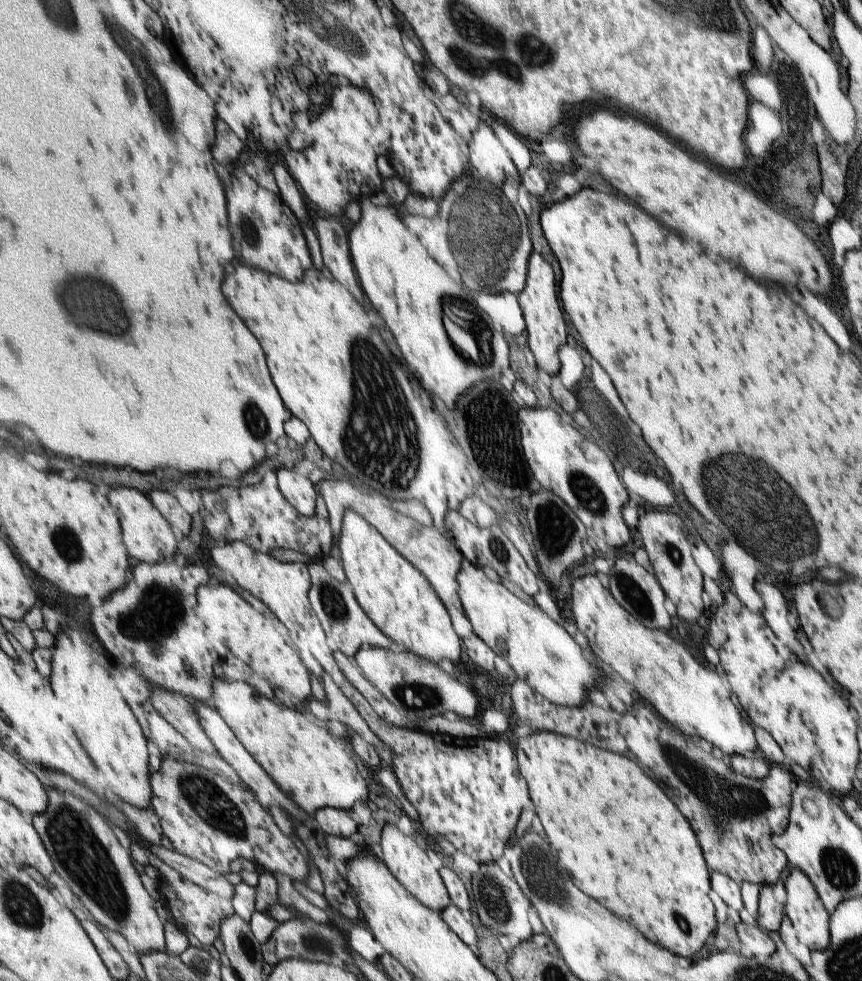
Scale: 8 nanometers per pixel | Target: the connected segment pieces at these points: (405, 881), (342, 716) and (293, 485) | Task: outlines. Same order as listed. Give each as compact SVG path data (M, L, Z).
M388 823L383 827L380 846L382 862L386 863L394 878L397 878L398 882L401 882L402 886L405 886L406 890L414 895L414 898L420 900L424 906L430 907L430 910L440 913L446 909L446 906L450 904L450 896L448 896L446 886L444 886L440 874L438 874L438 870L432 866L428 854L414 842L412 836L402 834L396 825Z
M324 670L322 674L322 680L327 692L327 698L329 700L329 708L332 712L332 718L338 718L342 723L345 723L348 728L354 732L357 732L366 742L373 744L379 752L386 752L387 757L391 754L391 751L387 748L385 743L381 741L368 726L368 723L363 719L360 713L356 713L357 708L351 702L351 698L344 692L341 684L332 676L328 671Z
M280 467L278 469L282 492L293 502L302 514L314 516L317 513L318 497L316 486L296 468Z

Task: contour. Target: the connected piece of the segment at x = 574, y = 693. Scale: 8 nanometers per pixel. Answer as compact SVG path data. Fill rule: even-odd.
M464 561L460 576L458 577L458 594L461 595L461 605L466 618L470 620L473 632L476 633L495 654L504 656L514 672L523 678L536 692L546 700L556 705L567 707L580 706L586 694L592 687L598 687L603 673L596 666L584 660L579 644L574 644L572 636L556 624L550 616L546 616L540 608L520 600L514 596L503 584L488 578L487 572L470 561Z

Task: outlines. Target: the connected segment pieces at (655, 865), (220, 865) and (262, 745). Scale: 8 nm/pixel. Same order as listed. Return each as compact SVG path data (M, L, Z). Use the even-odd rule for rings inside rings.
M538 731L527 738L520 738L517 743L517 761L521 762L522 774L527 778L532 795L532 805L535 806L535 811L540 816L544 832L548 834L550 846L554 848L558 855L559 862L571 874L573 882L581 887L583 891L594 900L604 905L610 910L614 910L614 914L624 919L626 922L638 926L638 930L642 934L646 934L646 938L654 940L655 943L660 943L666 946L668 950L674 950L677 956L698 956L698 952L702 950L702 946L706 944L706 940L714 934L716 930L716 918L714 918L714 904L708 896L710 892L710 881L712 876L708 876L708 868L706 861L702 856L702 849L698 842L695 830L692 830L690 823L684 815L668 800L668 796L628 758L612 754L612 752L604 752L600 748L595 747L590 743L579 741L578 739L551 733L550 731ZM586 786L586 796L582 802L582 796L576 796L576 790L584 790Z
M164 758L160 770L153 774L153 791L153 806L178 852L201 860L220 874L232 873L232 862L243 858L273 874L284 873L302 883L308 880L310 866L301 848L280 830L250 788L235 785L202 765Z
M226 678L217 679L214 685L214 706L230 723L234 732L241 738L244 746L265 766L270 776L280 785L285 793L316 819L318 810L334 807L351 811L358 803L368 802L367 780L358 771L358 762L350 752L350 744L344 744L341 738L332 734L323 721L313 718L306 712L298 712L288 708L279 700L268 698L255 686L246 681L228 681Z

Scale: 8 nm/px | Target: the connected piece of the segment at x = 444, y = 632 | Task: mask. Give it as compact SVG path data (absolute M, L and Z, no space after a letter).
M355 510L347 512L340 546L342 561L349 581L352 583L358 602L366 606L366 614L386 630L386 635L393 639L395 648L410 651L427 661L436 663L450 660L455 665L462 656L462 642L452 630L450 616L440 602L437 592L434 592L428 579L408 562L365 518Z

